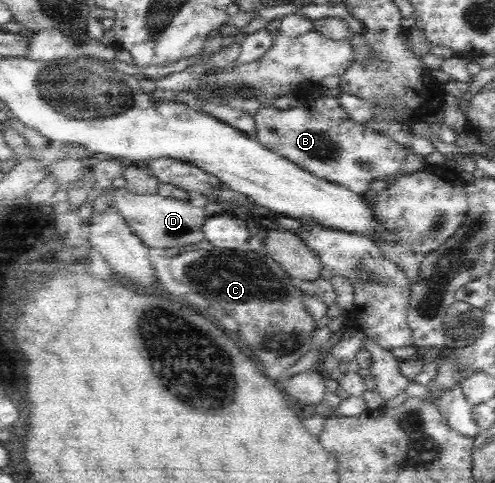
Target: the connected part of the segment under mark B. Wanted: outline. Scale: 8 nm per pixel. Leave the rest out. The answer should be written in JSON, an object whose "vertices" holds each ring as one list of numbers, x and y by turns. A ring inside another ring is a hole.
{"vertices":[[335,97,312,98,288,110,262,107,253,119,253,137,267,150,353,193,366,193,375,179,397,178,408,155,408,151,393,139,351,120]]}

